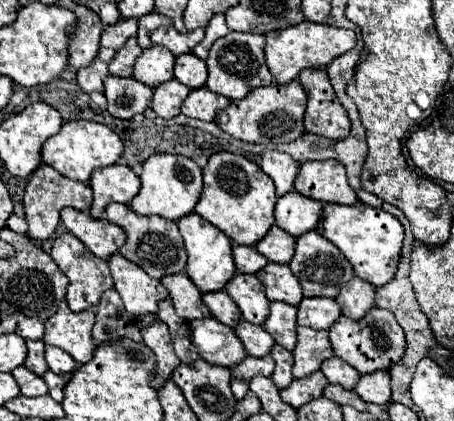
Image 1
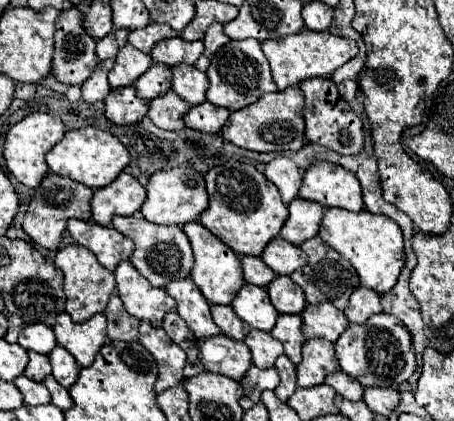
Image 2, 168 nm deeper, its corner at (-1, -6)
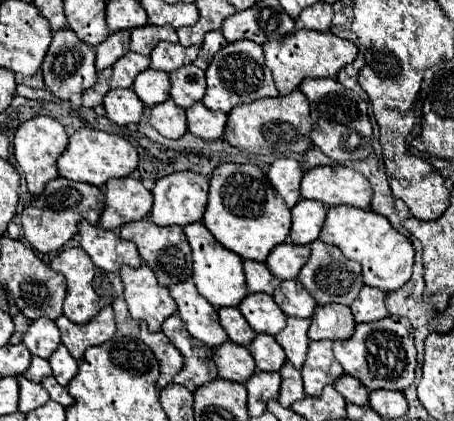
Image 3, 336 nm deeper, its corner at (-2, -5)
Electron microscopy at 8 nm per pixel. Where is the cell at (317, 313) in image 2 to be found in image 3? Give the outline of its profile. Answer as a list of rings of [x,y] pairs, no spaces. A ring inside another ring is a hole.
[[[328,303],[328,305],[318,305],[314,315],[312,315],[312,325],[308,329],[310,339],[348,339],[354,333],[354,317],[350,307],[338,305],[338,303]]]

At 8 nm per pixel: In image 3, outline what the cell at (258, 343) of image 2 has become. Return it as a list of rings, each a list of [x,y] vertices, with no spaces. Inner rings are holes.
[[[258,333],[248,349],[256,361],[256,367],[266,373],[280,371],[280,367],[286,361],[284,349],[276,343],[276,339],[272,335],[266,335],[266,333]]]

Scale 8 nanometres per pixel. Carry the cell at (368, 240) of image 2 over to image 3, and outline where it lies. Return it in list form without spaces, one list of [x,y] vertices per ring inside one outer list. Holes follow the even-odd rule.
[[[348,205],[330,207],[326,215],[326,223],[320,233],[320,241],[338,247],[346,259],[358,261],[362,265],[364,283],[384,293],[396,291],[412,275],[412,263],[414,263],[412,243],[402,233],[398,233],[388,219],[372,213],[370,209],[356,209]]]

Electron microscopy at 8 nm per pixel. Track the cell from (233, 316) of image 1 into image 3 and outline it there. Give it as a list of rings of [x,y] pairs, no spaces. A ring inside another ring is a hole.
[[[222,307],[218,311],[218,315],[220,315],[220,323],[222,323],[224,331],[228,333],[230,341],[234,341],[238,345],[244,345],[244,347],[248,347],[252,343],[252,337],[256,337],[256,333],[250,329],[248,321],[244,321],[244,317],[238,309]]]

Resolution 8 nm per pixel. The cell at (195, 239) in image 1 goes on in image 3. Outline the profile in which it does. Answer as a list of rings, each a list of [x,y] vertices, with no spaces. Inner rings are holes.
[[[190,223],[188,227],[184,227],[184,233],[190,241],[192,255],[194,255],[192,279],[194,279],[194,285],[198,289],[198,293],[206,301],[216,305],[218,309],[220,307],[238,307],[240,301],[244,299],[244,295],[248,295],[246,277],[244,277],[244,269],[242,269],[242,259],[236,253],[224,249],[202,223]]]

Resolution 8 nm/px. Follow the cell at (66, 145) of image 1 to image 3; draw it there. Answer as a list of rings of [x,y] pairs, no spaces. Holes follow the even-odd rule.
[[[80,129],[70,137],[68,149],[58,159],[58,171],[70,181],[82,181],[96,187],[106,185],[112,177],[126,177],[138,167],[138,151],[124,137],[110,135],[98,129]]]

